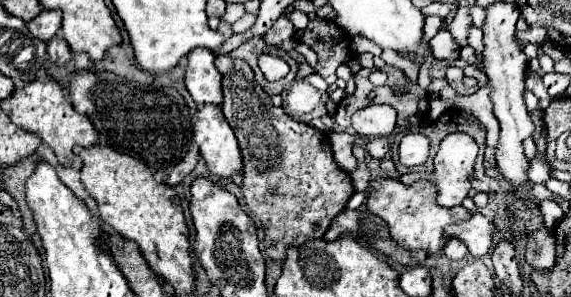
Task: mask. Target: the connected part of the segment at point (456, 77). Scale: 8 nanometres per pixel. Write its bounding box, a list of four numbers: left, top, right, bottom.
[447,67,479,95]

